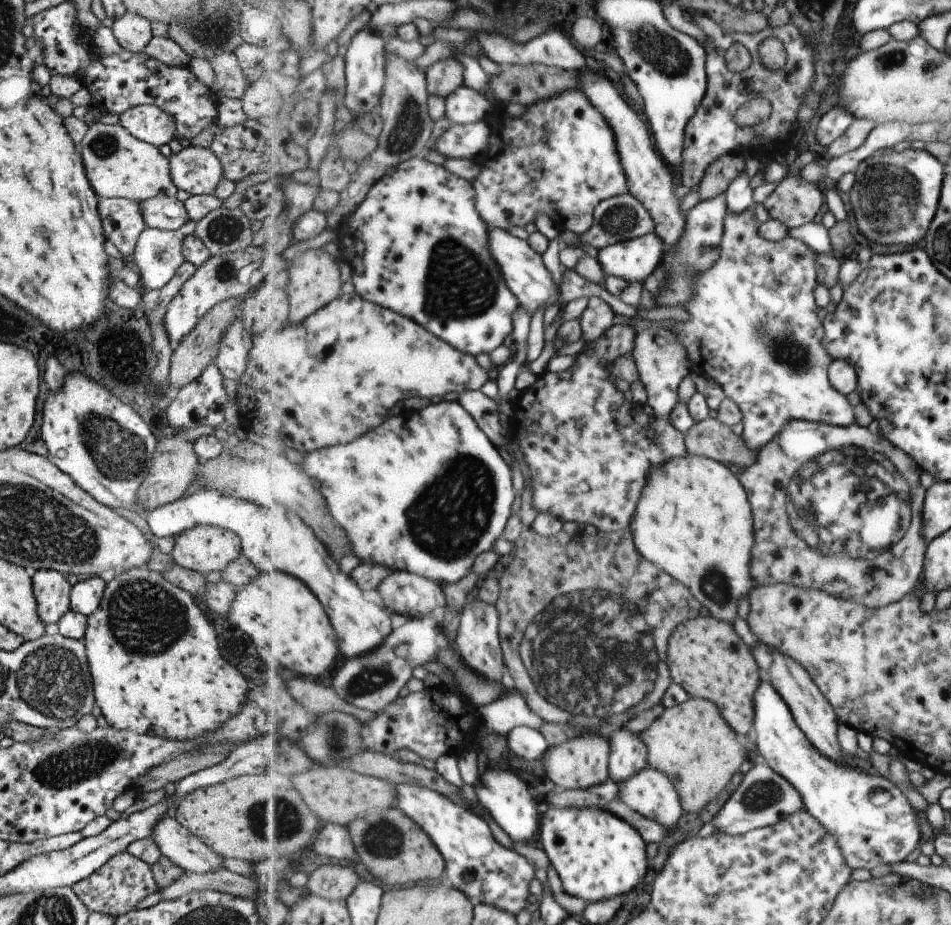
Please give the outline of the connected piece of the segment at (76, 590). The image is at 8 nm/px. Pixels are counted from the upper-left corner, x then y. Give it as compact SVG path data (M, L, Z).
M91 577L71 585L68 592L70 610L87 616L101 600L106 582L101 577Z

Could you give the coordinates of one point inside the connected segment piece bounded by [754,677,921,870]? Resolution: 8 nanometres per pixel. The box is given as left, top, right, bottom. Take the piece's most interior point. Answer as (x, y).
(875, 823)

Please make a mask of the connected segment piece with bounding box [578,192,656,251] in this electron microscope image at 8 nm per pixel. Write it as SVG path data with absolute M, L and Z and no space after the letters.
M627 192L600 202L594 210L594 223L582 235L578 235L583 244L593 246L598 251L615 243L645 236L656 230L656 222L649 209L631 193Z

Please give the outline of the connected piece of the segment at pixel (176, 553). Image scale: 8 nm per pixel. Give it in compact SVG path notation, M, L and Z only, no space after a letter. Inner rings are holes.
M195 525L175 533L172 538L174 540L172 550L170 551L172 562L181 568L192 570L199 574L213 572L213 570L220 572L228 562L237 558L242 552L240 538L234 532L221 527Z

